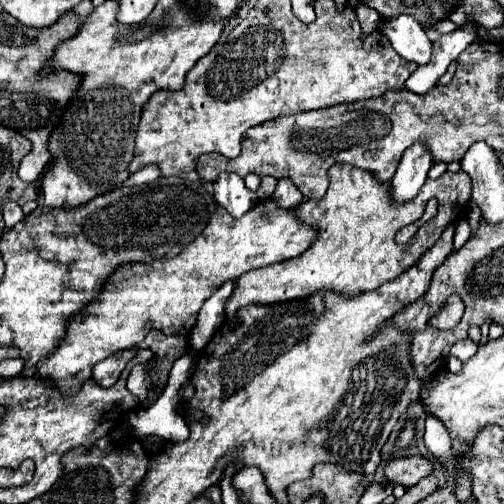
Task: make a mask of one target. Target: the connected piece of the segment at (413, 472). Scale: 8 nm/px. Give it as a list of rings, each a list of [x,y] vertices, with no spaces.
[[[404,456],[404,458],[394,458],[386,466],[386,476],[404,486],[414,486],[420,478],[428,476],[432,470],[432,460],[424,456]]]

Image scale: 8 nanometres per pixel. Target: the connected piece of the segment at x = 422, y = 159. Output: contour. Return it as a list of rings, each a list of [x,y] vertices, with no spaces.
[[[420,142],[408,148],[400,160],[400,166],[390,180],[390,192],[396,202],[406,202],[418,194],[422,184],[426,182],[428,170],[432,166],[432,154]]]

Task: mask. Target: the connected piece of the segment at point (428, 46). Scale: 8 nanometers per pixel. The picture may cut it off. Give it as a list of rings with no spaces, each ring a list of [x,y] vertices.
[[[400,14],[392,22],[384,22],[380,30],[392,42],[392,48],[404,58],[416,64],[428,64],[432,54],[432,42],[426,36],[426,28],[414,20],[412,14]]]

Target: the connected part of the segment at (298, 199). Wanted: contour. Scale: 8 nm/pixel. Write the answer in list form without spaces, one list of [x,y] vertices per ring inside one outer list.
[[[280,178],[272,196],[282,208],[294,208],[298,204],[302,204],[302,194],[300,190],[292,184],[292,180],[288,178]]]

